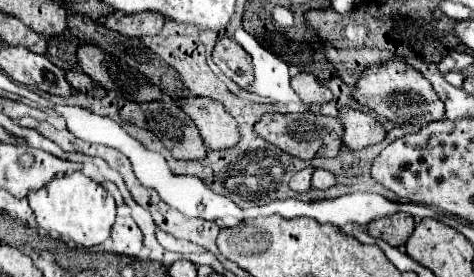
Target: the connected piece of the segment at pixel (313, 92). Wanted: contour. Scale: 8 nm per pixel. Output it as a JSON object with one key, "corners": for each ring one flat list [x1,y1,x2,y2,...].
{"corners":[[300,73,298,77,294,77,292,89,298,93,298,97,304,105,324,105,332,99,330,89,324,87,322,83,318,83,316,77,310,73]]}

